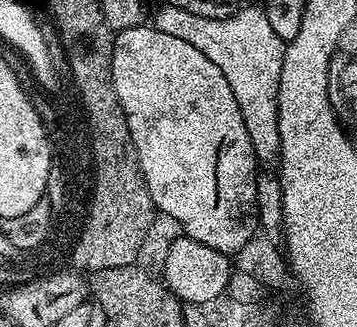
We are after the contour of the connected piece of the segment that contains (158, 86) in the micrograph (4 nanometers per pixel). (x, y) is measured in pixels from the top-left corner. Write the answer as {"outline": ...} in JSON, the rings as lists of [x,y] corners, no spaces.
{"outline":[[[147,23],[115,33],[111,74],[117,99],[129,123],[139,169],[156,210],[175,219],[182,236],[205,243],[205,247],[213,247],[218,253],[236,255],[250,246],[259,225],[255,194],[257,162],[249,143],[249,131],[245,131],[241,119],[241,107],[237,107],[225,75],[197,47],[177,39],[177,35],[165,35],[165,31],[157,31]]]}

